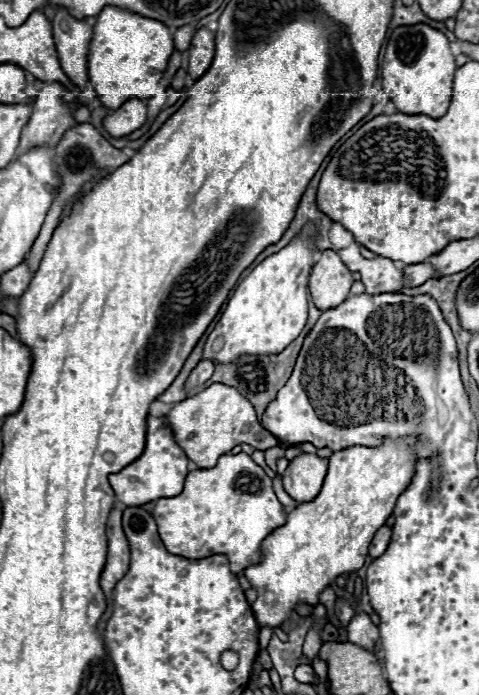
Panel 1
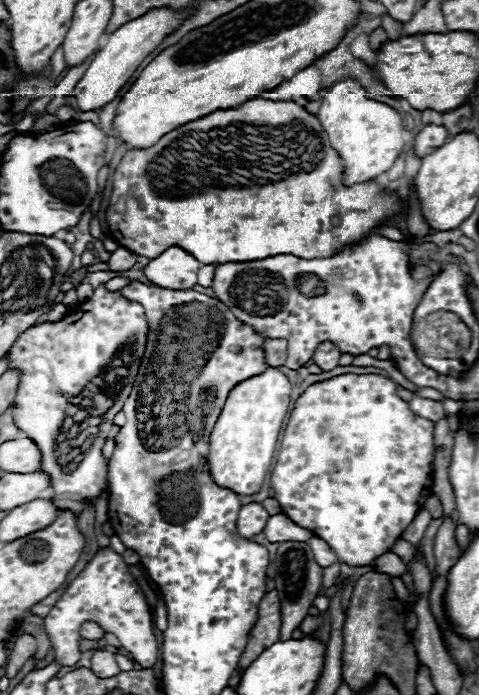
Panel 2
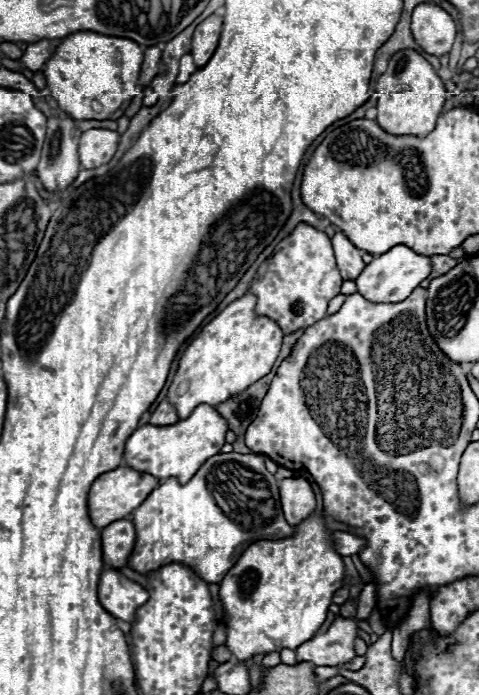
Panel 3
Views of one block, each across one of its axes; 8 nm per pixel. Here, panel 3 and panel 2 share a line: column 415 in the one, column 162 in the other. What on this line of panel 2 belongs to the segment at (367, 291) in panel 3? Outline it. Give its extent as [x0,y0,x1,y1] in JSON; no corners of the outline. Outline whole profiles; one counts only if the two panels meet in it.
[144,246,200,290]

